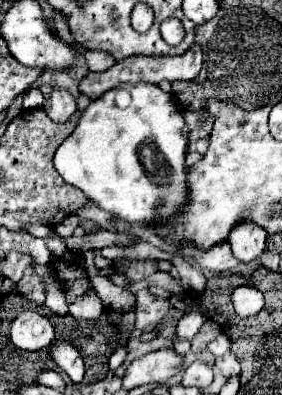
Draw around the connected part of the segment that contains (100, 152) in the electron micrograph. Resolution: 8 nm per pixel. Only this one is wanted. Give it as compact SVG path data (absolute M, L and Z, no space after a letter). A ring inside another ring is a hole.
M147 82L121 84L91 100L83 110L73 134L57 148L55 168L67 184L83 190L97 208L131 224L155 224L173 216L187 200L187 136L183 112L171 94ZM157 202L163 202L163 206L155 208Z

